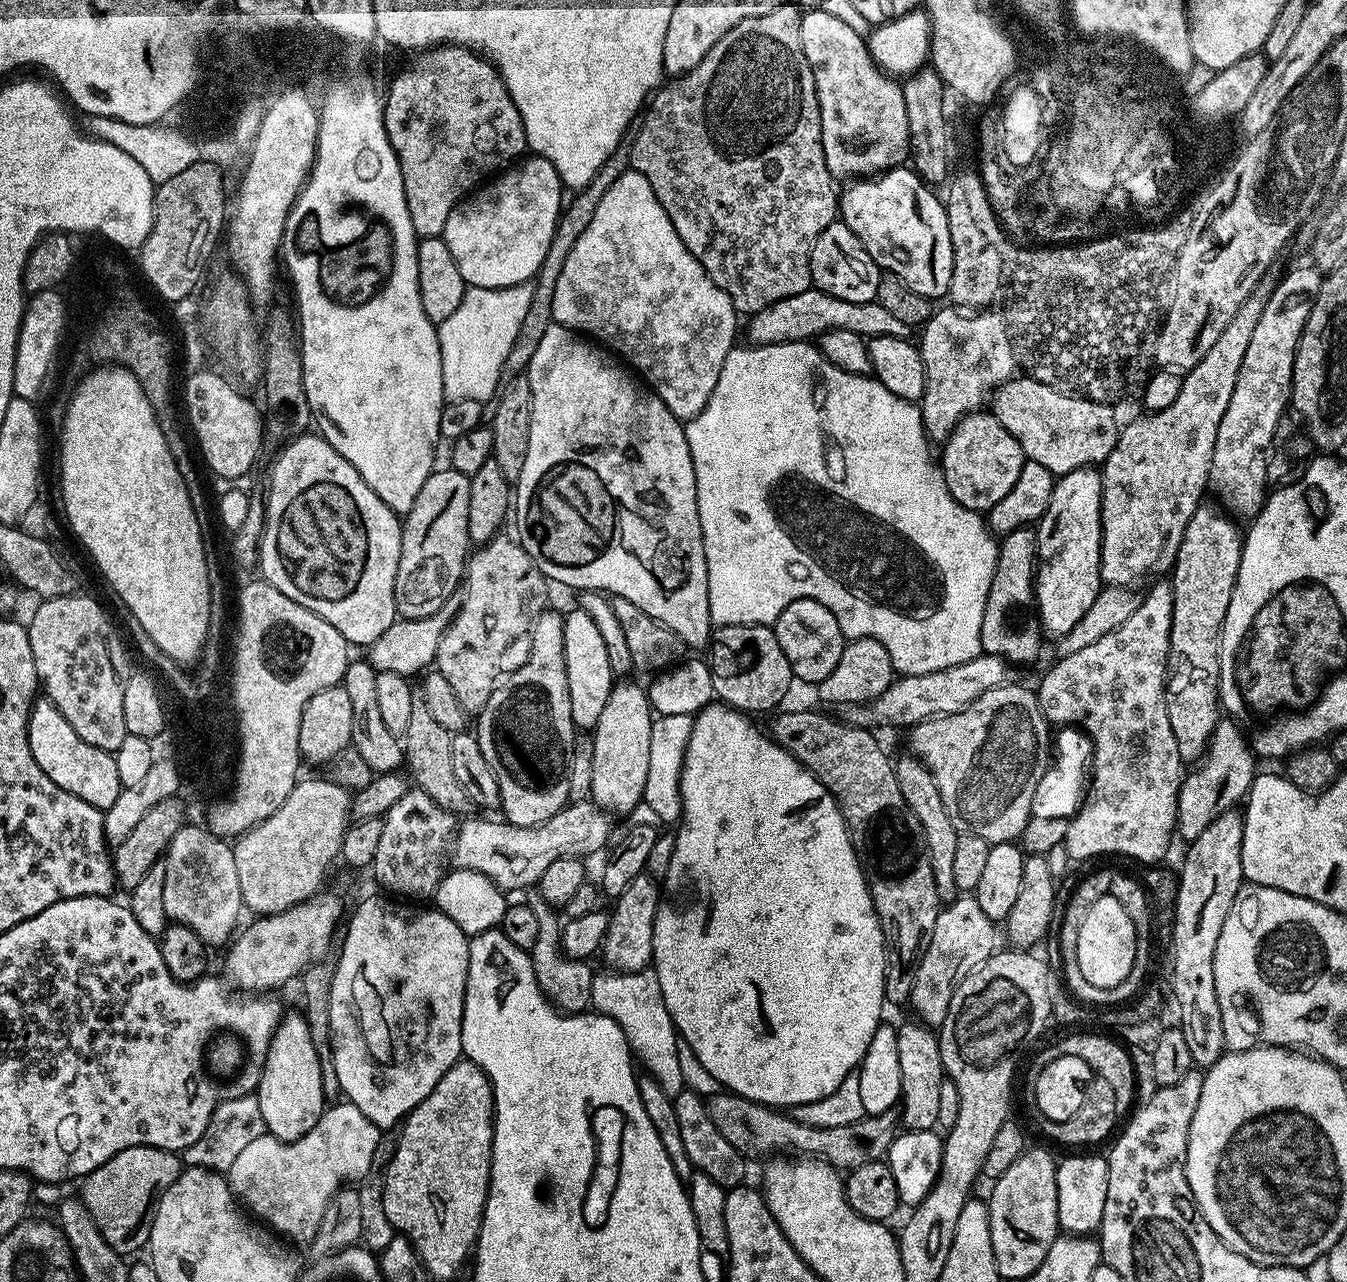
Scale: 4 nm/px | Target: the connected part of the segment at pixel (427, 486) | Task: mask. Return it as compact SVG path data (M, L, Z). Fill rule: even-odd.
M450 466L434 470L422 482L414 506L403 517L396 575L396 614L417 620L434 614L457 595L470 559L470 478Z

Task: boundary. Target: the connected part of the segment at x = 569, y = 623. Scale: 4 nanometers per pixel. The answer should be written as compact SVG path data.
M579 606L564 616L564 653L566 654L566 682L570 686L570 714L577 729L595 729L598 718L602 718L602 709L614 687L614 677L610 658L606 654L606 645L602 643L602 634L598 625Z

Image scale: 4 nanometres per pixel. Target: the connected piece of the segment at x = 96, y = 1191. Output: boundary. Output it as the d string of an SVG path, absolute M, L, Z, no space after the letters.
M145 1144L130 1146L126 1150L118 1150L118 1154L114 1154L114 1158L102 1162L102 1166L95 1168L89 1176L83 1177L81 1184L84 1185L78 1189L78 1195L86 1206L86 1210L90 1210L90 1218L94 1218L102 1238L106 1238L106 1242L110 1242L110 1246L116 1252L129 1254L128 1252L136 1252L147 1245L150 1213L153 1211L160 1193L180 1177L181 1171L182 1160L175 1152L167 1152L165 1148L155 1148Z

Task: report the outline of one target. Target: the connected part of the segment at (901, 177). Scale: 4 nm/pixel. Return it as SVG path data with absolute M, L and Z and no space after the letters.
M911 167L889 168L875 178L860 178L838 196L838 216L866 246L881 270L892 272L910 290L929 298L947 297L952 273L948 210Z

